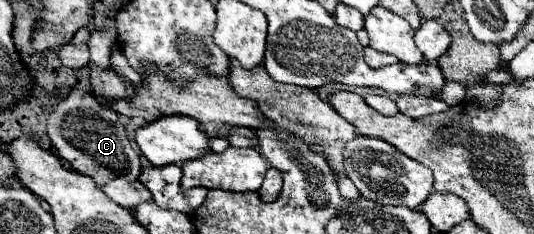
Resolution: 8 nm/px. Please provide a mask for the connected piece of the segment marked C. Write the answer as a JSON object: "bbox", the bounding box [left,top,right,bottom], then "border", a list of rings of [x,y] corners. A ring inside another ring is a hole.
{"bbox":[48,19,150,211],"border":[[[114,19],[104,25],[102,31],[94,31],[90,35],[90,63],[80,69],[82,77],[78,79],[78,85],[70,91],[70,95],[54,109],[54,113],[48,117],[48,135],[58,151],[58,157],[66,161],[76,173],[88,175],[100,185],[100,189],[118,205],[134,211],[136,205],[140,203],[150,203],[150,191],[140,183],[140,157],[132,149],[126,129],[118,119],[118,113],[104,107],[96,95],[92,95],[92,85],[90,85],[90,71],[94,67],[108,69],[110,61],[110,47],[116,41],[116,27]]]}

